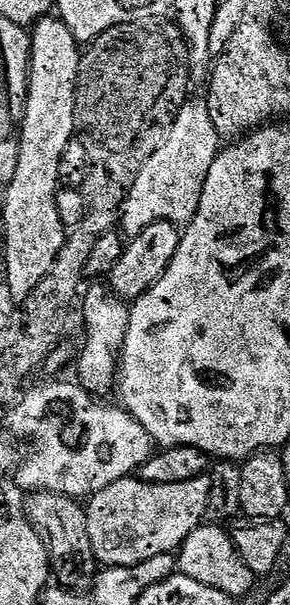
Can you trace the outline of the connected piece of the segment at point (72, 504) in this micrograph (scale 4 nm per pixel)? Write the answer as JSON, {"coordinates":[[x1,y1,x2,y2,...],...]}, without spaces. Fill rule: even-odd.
{"coordinates":[[52,491,30,492,24,499,23,513,46,542,54,582,68,589,78,588,78,583,90,584,97,574,97,560,89,541,84,504,78,499,70,499,68,495,58,495]]}

